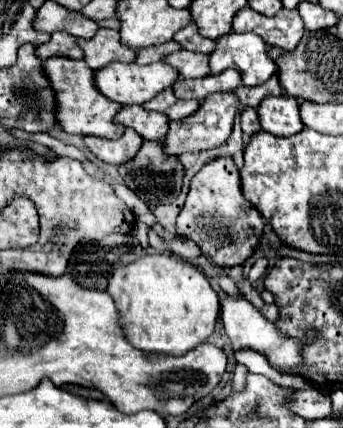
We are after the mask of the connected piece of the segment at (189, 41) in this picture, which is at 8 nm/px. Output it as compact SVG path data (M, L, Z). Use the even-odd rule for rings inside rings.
M190 22L190 26L186 26L184 30L178 30L172 38L174 42L178 42L184 50L192 50L192 52L204 52L204 54L210 54L216 46L214 40L208 40L208 38L202 38L198 34L198 28L194 22Z

